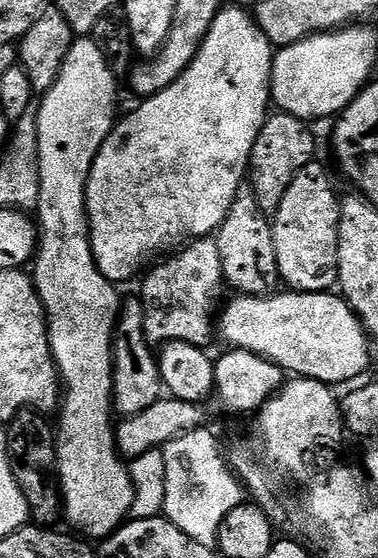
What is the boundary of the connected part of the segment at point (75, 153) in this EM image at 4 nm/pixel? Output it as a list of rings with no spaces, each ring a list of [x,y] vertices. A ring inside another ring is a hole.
[[[94,38],[74,40],[63,62],[57,81],[39,103],[39,177],[40,199],[37,208],[37,254],[33,260],[35,291],[43,303],[47,317],[47,340],[55,368],[61,380],[61,410],[57,424],[57,476],[62,496],[62,514],[76,527],[80,536],[102,541],[111,536],[131,514],[134,485],[128,464],[121,458],[115,442],[116,428],[111,427],[115,364],[111,347],[115,344],[115,322],[119,319],[121,298],[116,284],[101,273],[91,252],[91,224],[87,222],[87,182],[93,161],[101,145],[117,122],[115,115],[115,83],[117,77],[109,69]]]

